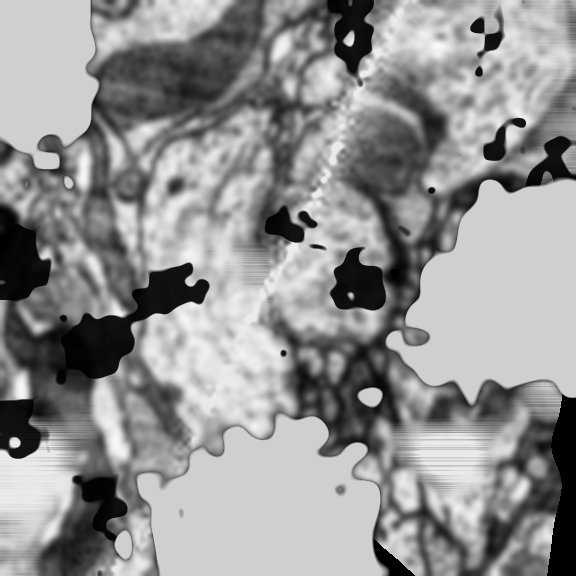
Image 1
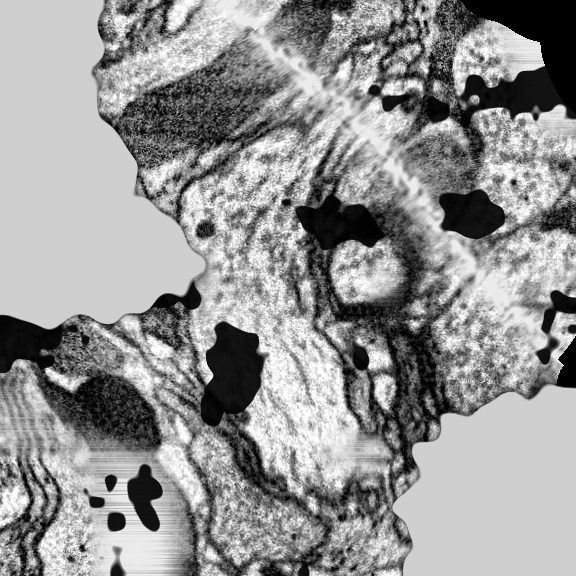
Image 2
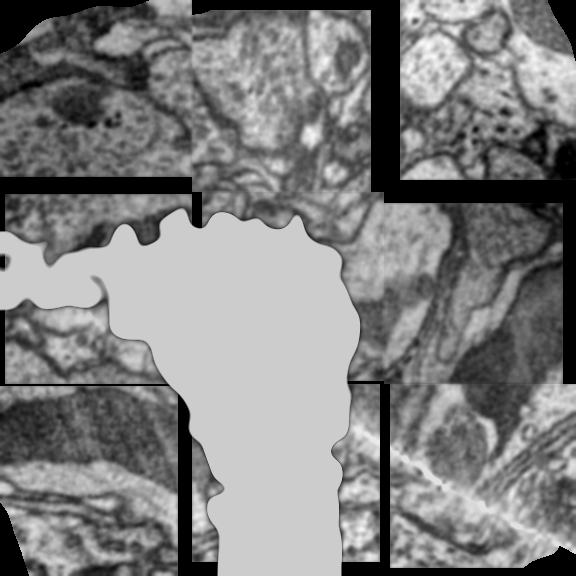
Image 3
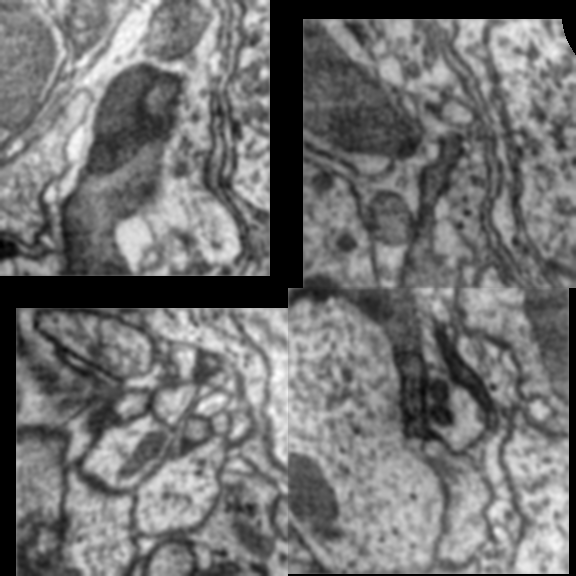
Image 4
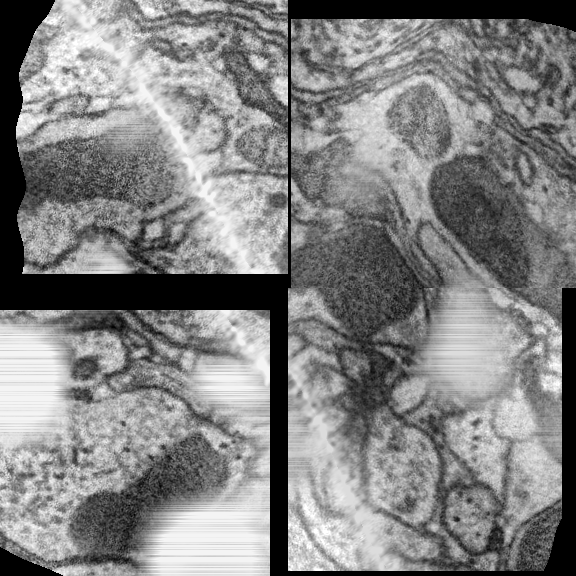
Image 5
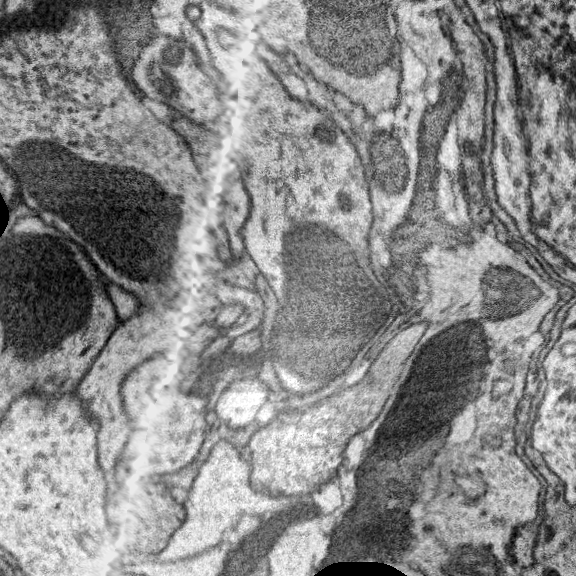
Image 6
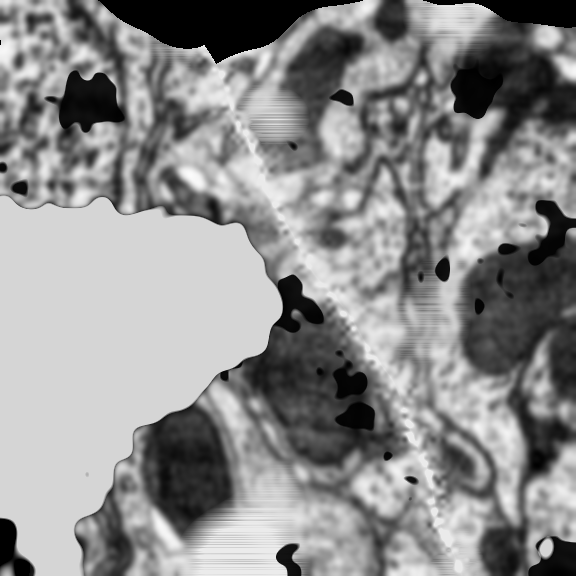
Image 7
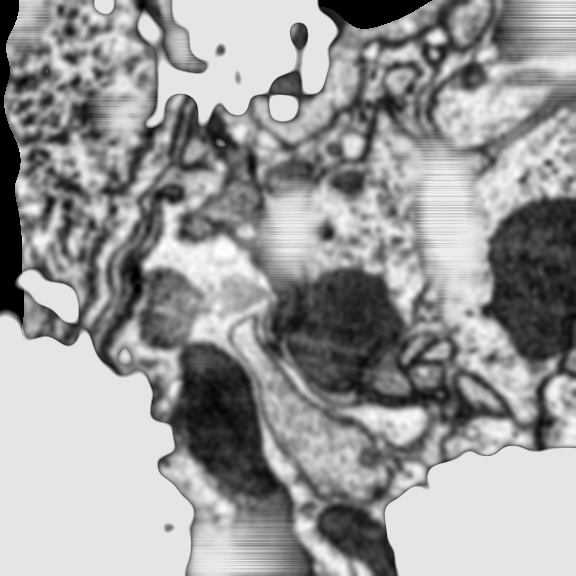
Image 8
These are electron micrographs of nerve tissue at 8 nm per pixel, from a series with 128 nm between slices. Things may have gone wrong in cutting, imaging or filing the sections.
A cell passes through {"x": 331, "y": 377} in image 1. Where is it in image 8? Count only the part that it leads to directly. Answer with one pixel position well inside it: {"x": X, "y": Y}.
{"x": 434, "y": 354}

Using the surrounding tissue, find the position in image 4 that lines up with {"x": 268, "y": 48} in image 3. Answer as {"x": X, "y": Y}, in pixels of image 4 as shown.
{"x": 61, "y": 431}

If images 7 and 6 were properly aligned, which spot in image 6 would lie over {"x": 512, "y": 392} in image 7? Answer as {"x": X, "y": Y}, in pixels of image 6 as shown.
{"x": 118, "y": 313}

